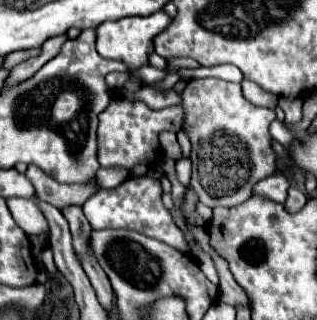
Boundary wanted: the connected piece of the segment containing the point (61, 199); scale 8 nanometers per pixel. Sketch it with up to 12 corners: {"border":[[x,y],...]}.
{"border":[[29,166],[35,194],[57,208],[83,206],[99,190],[95,178],[63,184]]}

